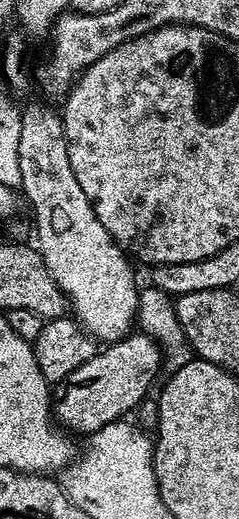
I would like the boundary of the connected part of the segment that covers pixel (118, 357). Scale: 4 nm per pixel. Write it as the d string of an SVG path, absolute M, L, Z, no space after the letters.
M130 333L106 347L109 347L106 351L98 350L91 361L79 365L79 369L70 373L68 381L52 392L52 414L66 432L78 431L81 437L88 437L109 422L124 420L128 411L136 412L140 408L150 394L149 386L156 381L157 374L162 374L161 348L150 335Z

